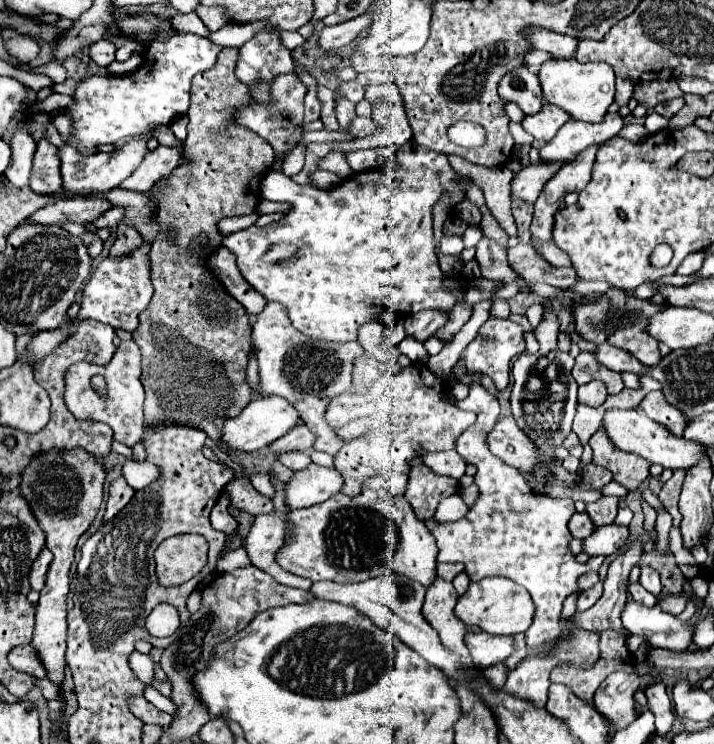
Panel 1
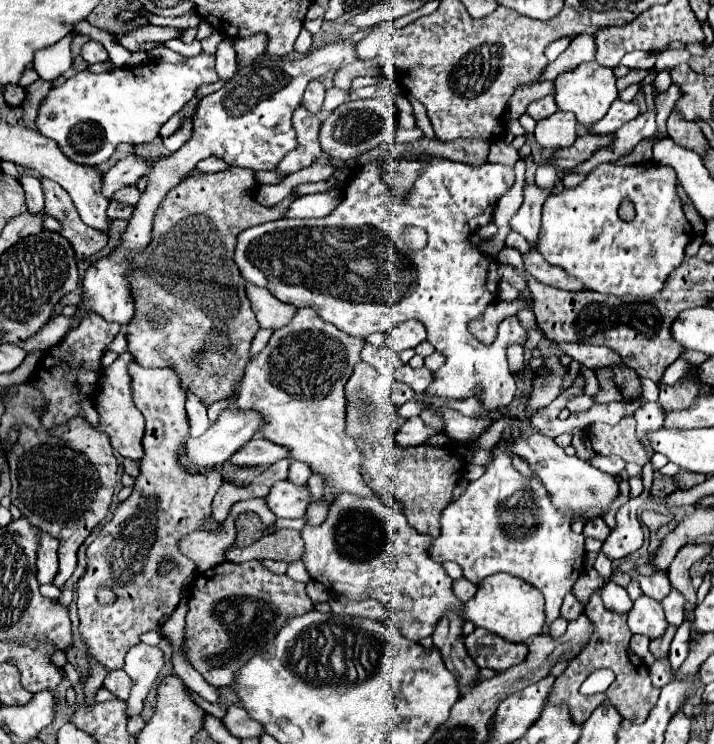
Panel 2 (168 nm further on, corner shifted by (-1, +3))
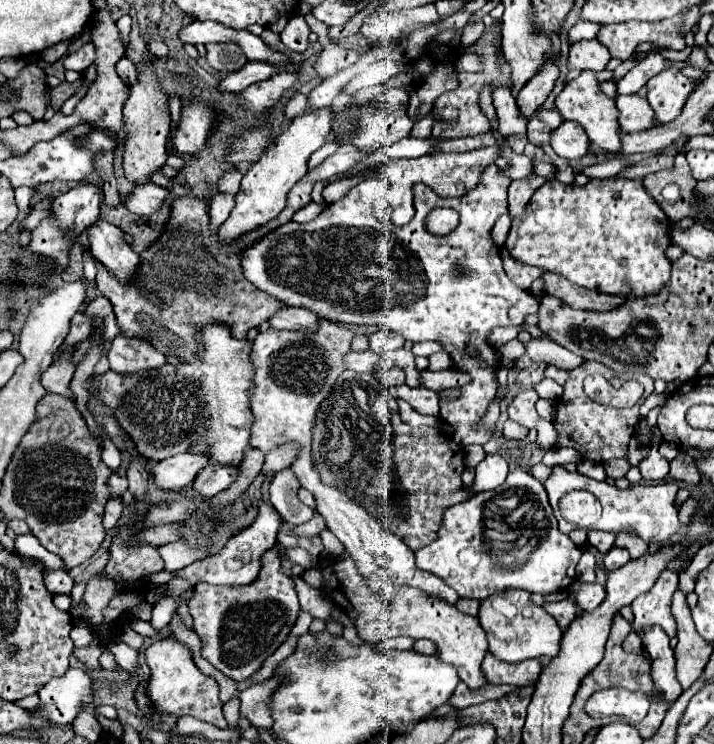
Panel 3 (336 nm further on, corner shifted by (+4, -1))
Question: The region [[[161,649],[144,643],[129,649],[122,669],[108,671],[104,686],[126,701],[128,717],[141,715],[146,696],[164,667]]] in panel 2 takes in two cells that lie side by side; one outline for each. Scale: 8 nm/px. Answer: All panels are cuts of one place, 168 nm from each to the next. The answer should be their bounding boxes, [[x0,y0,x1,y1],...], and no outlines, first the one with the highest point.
[[122,643,164,717],[104,669,132,701]]

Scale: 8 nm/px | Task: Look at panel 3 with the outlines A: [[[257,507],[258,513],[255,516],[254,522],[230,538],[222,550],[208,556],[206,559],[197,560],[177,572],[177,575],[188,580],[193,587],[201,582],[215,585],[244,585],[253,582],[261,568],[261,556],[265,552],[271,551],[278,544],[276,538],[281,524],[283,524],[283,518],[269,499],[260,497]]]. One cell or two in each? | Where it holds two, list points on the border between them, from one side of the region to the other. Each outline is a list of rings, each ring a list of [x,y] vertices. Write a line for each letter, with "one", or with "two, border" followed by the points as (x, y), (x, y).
A: one

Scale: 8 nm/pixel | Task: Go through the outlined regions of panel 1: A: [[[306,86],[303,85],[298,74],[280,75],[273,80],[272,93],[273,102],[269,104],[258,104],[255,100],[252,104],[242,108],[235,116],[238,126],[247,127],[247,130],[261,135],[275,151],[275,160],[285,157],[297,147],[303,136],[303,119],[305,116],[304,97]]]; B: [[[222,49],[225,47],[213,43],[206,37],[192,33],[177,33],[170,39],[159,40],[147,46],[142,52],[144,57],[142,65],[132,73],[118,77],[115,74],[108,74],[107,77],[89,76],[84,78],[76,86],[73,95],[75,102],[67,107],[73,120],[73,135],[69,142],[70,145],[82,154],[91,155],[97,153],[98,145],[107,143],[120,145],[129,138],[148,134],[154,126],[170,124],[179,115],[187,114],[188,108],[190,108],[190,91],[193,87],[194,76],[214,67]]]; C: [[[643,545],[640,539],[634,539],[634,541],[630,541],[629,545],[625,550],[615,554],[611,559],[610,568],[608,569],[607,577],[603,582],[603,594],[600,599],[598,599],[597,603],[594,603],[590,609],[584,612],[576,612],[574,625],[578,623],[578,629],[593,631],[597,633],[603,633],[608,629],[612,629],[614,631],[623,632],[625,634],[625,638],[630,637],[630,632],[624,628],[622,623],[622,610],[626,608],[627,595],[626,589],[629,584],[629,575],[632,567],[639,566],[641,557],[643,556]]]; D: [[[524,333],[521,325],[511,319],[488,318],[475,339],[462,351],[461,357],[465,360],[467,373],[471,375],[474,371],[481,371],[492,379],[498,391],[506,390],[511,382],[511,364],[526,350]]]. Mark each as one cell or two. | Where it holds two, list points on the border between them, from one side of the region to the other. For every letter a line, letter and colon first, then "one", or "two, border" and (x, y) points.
A: one
B: one
C: one
D: one

